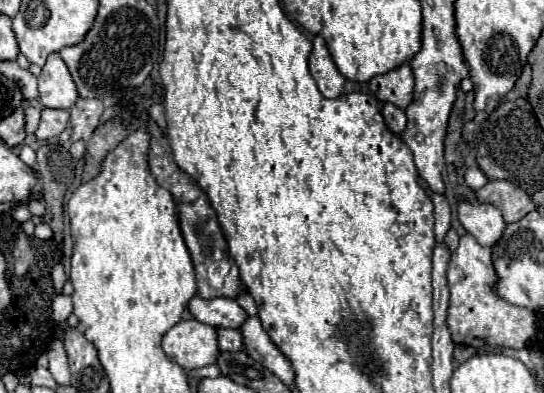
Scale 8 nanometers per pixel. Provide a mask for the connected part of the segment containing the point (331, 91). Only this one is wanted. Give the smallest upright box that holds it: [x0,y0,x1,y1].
[309,35,345,99]

